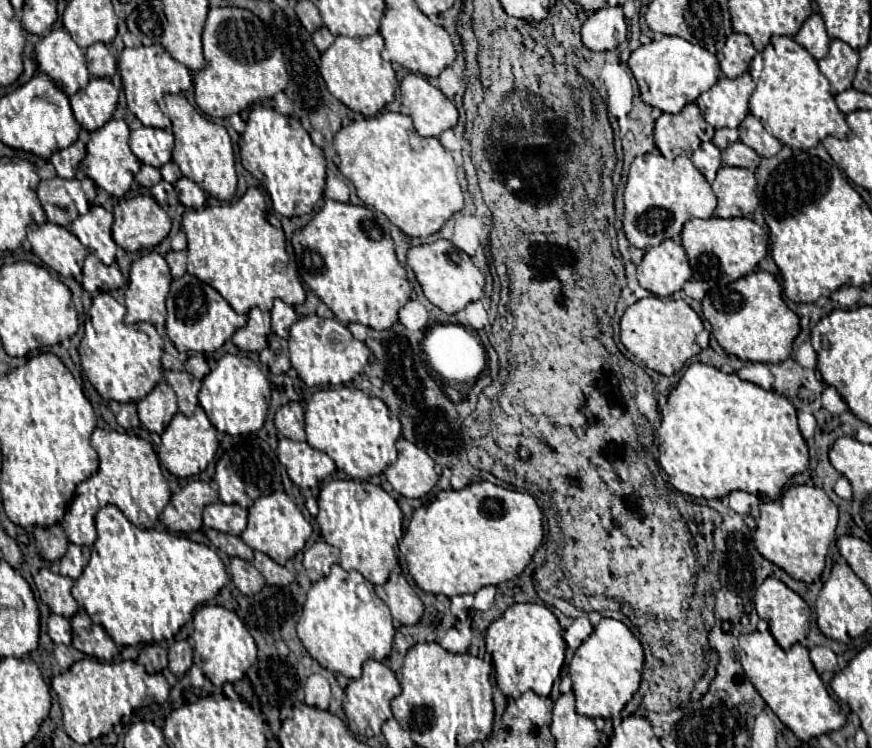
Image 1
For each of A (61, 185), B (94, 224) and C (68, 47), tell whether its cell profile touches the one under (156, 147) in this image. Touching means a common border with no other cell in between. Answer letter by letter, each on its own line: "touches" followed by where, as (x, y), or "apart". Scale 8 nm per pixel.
A: apart
B: apart
C: apart

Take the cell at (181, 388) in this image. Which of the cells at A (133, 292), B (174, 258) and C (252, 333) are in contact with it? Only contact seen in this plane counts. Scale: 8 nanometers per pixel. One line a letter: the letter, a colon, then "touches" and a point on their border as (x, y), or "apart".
A: apart
B: apart
C: apart

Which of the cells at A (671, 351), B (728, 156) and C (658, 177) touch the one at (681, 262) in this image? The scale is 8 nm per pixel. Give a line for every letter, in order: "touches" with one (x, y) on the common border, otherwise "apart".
A: touches (661, 297)
B: apart
C: touches (661, 242)

